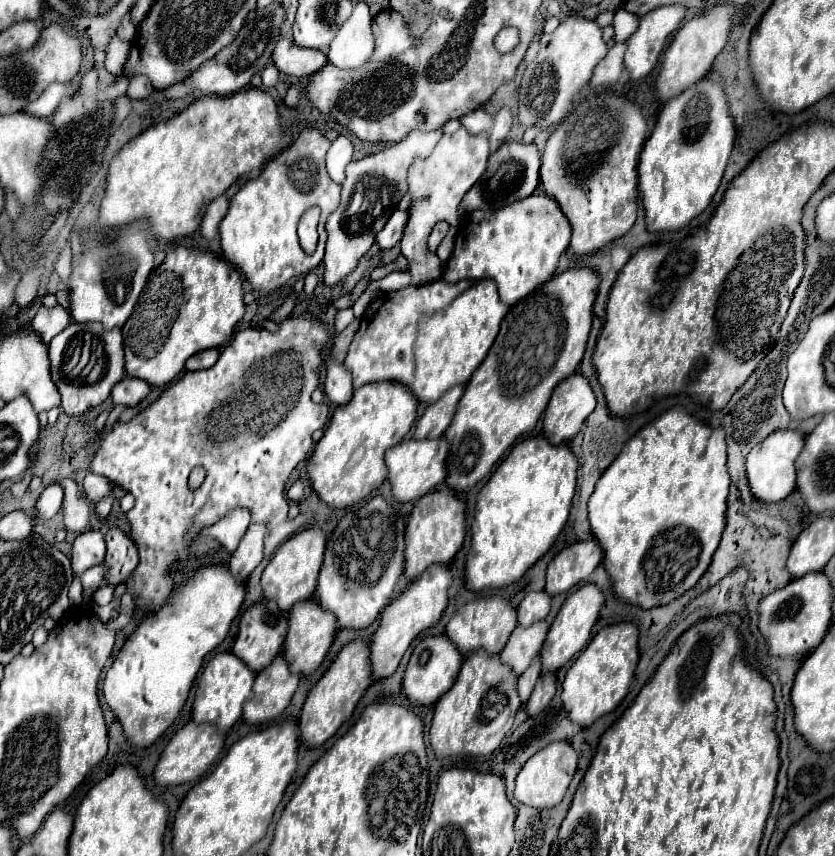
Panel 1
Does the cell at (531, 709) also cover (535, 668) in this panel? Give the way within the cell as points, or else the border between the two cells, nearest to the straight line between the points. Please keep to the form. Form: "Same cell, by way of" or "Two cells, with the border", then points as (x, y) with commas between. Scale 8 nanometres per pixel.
Two cells, with the border (524, 705), (528, 702), (543, 672)

